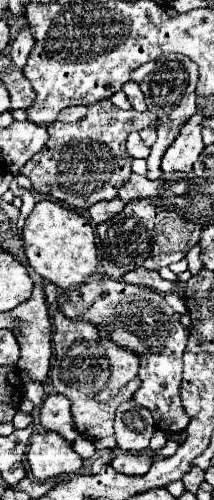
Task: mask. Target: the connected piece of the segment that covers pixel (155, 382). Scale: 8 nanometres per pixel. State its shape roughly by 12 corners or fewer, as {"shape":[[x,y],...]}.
{"shape":[[120,280],[66,290],[68,318],[114,326],[140,354],[138,406],[168,434],[180,402],[188,342],[162,292]]}

